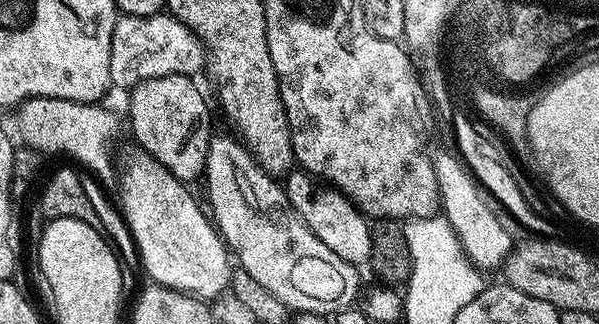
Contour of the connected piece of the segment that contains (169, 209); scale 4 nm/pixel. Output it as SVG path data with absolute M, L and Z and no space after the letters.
M133 149L126 155L126 160L122 163L122 169L120 165L120 170L116 175L116 184L118 183L118 195L122 198L122 203L120 202L120 210L122 212L122 217L126 221L127 227L130 229L130 235L134 238L134 246L138 249L138 258L140 260L140 267L143 272L146 271L151 275L153 282L160 287L171 287L173 291L184 291L192 295L197 295L199 299L203 301L213 300L213 295L218 295L227 290L230 286L230 274L231 268L226 267L226 255L228 259L228 248L221 235L218 234L218 228L213 222L208 218L207 212L201 211L198 208L198 203L194 200L194 195L189 191L187 184L183 180L177 179L175 175L172 174L168 169L164 169L164 165L160 165L160 161L156 161L152 156L141 149Z

